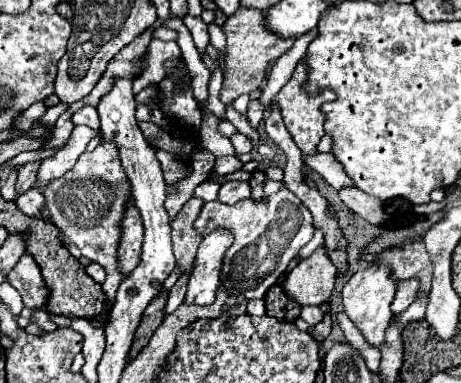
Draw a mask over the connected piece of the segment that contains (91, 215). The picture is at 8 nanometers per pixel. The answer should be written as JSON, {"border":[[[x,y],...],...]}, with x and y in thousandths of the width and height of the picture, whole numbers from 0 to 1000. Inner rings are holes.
{"border":[[[219,371],[202,397],[180,397],[163,423],[163,433],[141,460],[111,470],[89,501],[98,512],[98,543],[106,548],[106,574],[119,590],[128,590],[128,601],[150,632],[167,637],[180,668],[189,668],[202,684],[215,684],[232,710],[232,726],[219,742],[232,773],[228,804],[219,820],[193,836],[202,856],[223,856],[241,794],[249,789],[249,762],[258,752],[258,736],[267,731],[267,721],[254,710],[249,642],[258,637],[258,569],[267,564],[267,538],[284,512],[284,480],[262,439],[258,397],[249,392],[249,381],[241,381],[241,371]]]}

